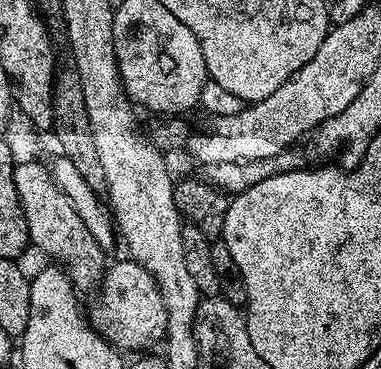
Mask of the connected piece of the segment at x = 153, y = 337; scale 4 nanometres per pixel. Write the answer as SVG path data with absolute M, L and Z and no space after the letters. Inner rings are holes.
M124 259L119 261L115 266L108 268L104 272L102 282L94 294L95 302L91 305L91 313L89 309L89 324L95 332L99 333L104 340L111 343L114 348L120 351L126 349L143 349L139 351L147 351L150 345L155 345L164 340L167 335L167 312L165 311L165 303L161 299L161 291L157 287L157 283L152 279L151 273L145 271L145 267L141 267L135 261Z

